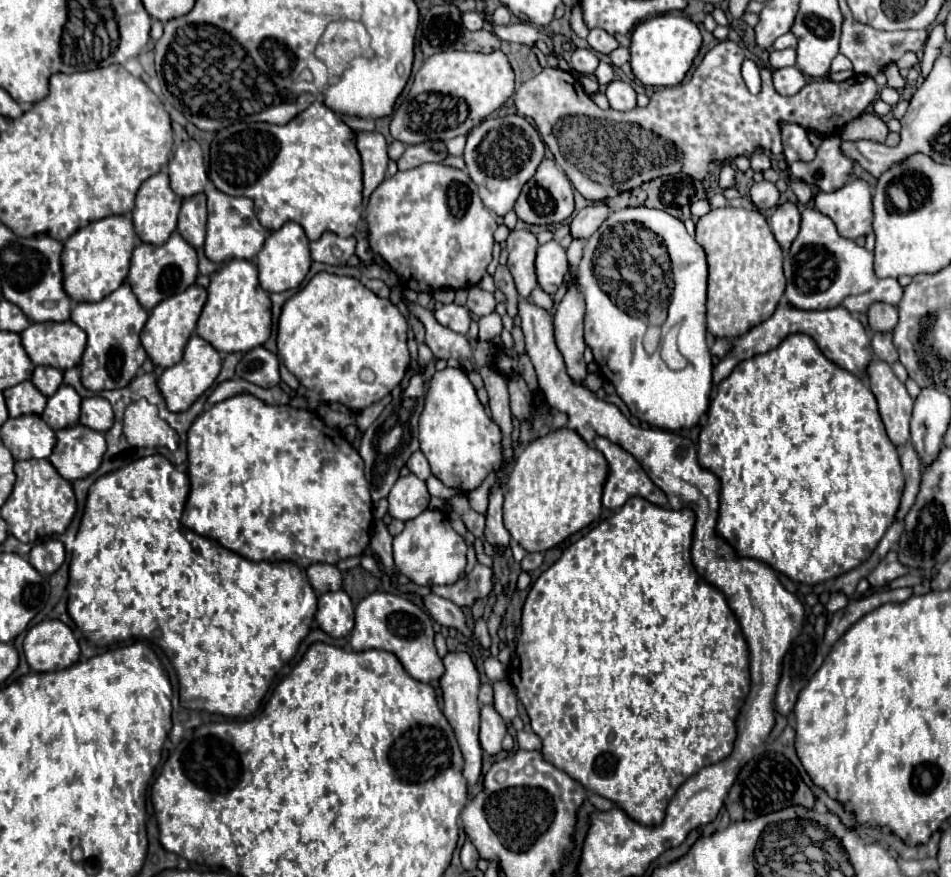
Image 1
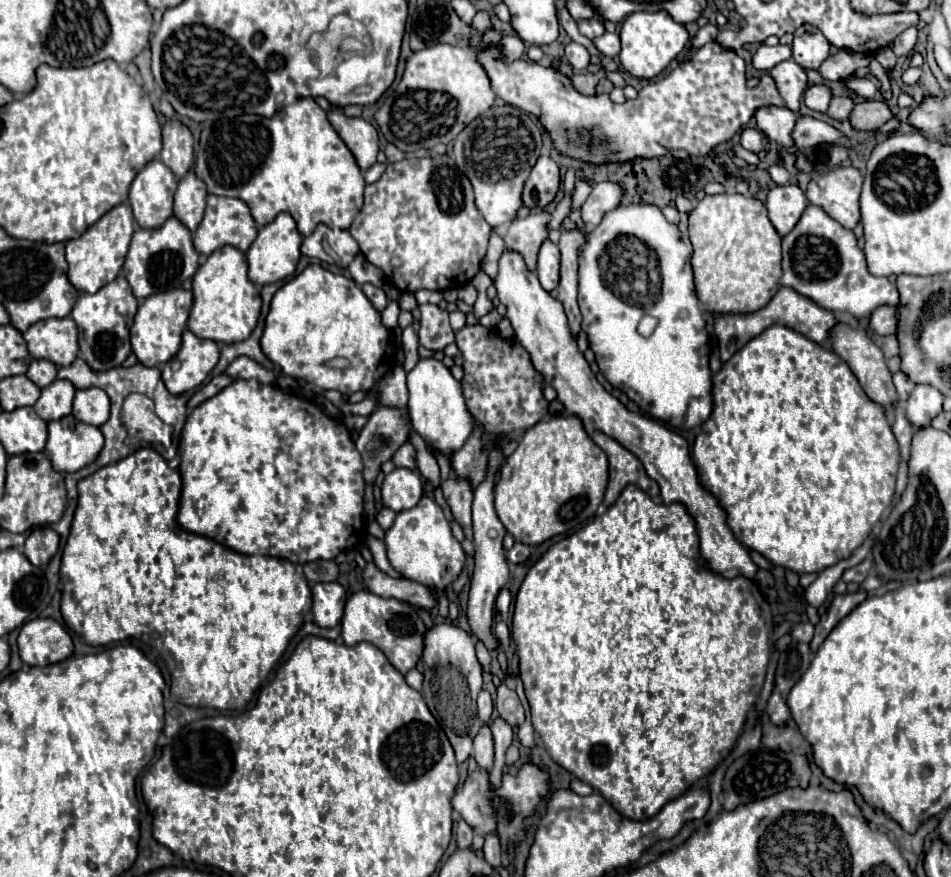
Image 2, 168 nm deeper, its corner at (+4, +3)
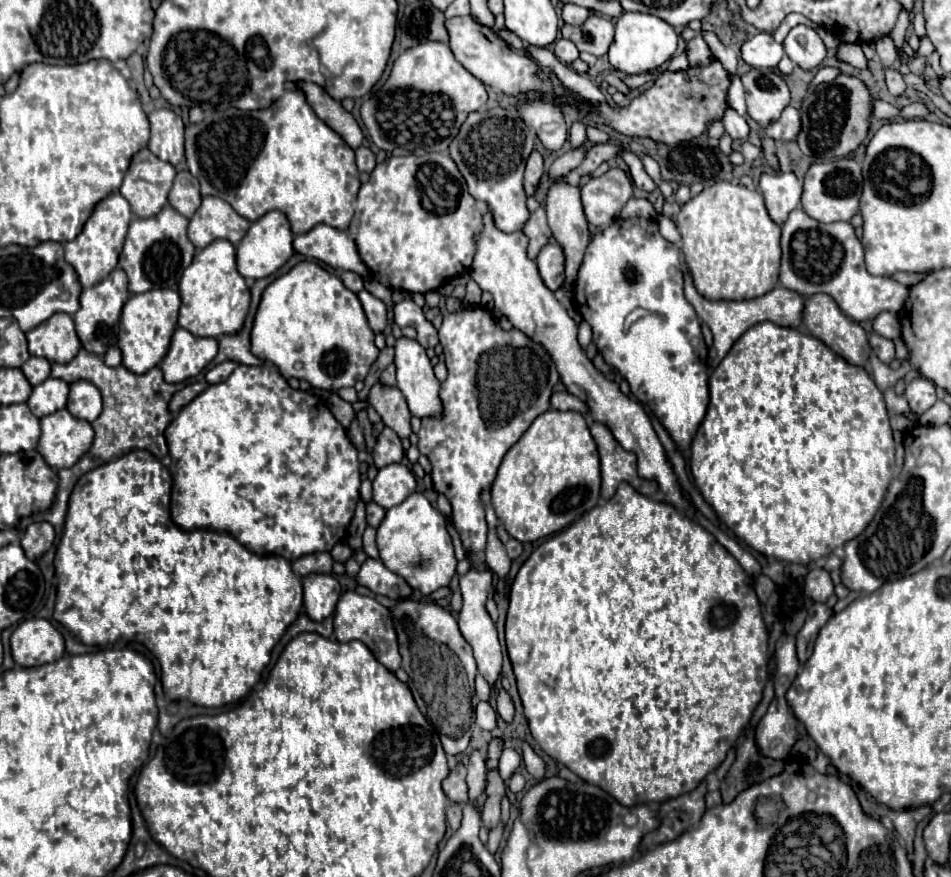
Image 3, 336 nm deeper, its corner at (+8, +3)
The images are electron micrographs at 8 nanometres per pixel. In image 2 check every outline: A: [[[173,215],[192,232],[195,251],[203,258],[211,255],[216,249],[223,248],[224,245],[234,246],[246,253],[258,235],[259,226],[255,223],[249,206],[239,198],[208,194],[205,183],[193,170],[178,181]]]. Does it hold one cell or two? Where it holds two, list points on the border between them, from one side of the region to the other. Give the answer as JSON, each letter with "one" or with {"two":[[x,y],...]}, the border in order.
{"A":{"two":[[208,194],[205,199],[202,219],[193,233]]}}

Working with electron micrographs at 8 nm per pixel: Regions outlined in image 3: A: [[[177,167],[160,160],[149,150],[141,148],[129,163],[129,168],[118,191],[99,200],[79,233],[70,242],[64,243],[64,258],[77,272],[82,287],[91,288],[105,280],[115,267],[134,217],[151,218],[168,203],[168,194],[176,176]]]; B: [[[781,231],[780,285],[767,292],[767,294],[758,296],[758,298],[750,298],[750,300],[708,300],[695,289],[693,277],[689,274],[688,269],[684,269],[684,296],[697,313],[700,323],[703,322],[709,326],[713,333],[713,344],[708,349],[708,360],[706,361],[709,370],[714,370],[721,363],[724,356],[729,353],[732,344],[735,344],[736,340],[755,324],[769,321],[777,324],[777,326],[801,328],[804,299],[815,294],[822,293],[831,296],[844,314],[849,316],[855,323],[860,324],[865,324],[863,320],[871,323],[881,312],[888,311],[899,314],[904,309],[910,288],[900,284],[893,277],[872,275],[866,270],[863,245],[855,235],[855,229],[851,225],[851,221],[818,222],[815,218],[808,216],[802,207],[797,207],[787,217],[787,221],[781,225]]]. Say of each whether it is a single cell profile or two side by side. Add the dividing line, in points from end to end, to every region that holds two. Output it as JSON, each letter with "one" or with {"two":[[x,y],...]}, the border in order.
{"A":{"two":[[117,191],[130,205],[130,209],[135,215]]},"B":{"two":[[780,285],[782,284],[796,291],[804,298]]}}

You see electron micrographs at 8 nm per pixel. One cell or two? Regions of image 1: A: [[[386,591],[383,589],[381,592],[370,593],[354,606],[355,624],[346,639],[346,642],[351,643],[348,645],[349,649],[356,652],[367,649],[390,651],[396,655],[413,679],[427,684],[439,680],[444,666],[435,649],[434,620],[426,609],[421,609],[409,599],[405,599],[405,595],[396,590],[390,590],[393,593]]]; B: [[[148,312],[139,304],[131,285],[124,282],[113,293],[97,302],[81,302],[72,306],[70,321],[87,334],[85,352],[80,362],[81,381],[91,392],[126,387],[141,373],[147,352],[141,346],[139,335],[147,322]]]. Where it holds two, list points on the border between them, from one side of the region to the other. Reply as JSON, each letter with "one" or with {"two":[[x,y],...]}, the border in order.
{"A":"one","B":"one"}

